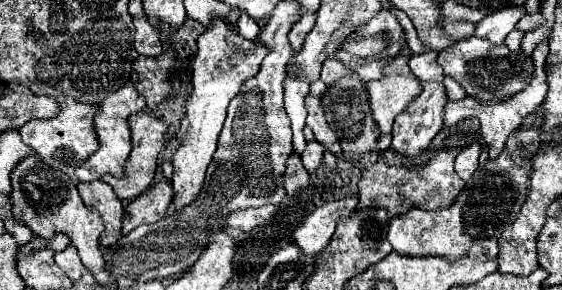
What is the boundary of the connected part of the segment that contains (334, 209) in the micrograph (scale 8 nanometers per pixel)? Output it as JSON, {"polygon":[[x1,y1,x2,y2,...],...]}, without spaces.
{"polygon":[[344,197,332,203,326,203,312,211,302,225,292,233,294,243,302,249,306,255,316,255,322,249,326,249,332,241,334,229,340,219,346,219,352,215,352,211,358,207,358,197]]}

